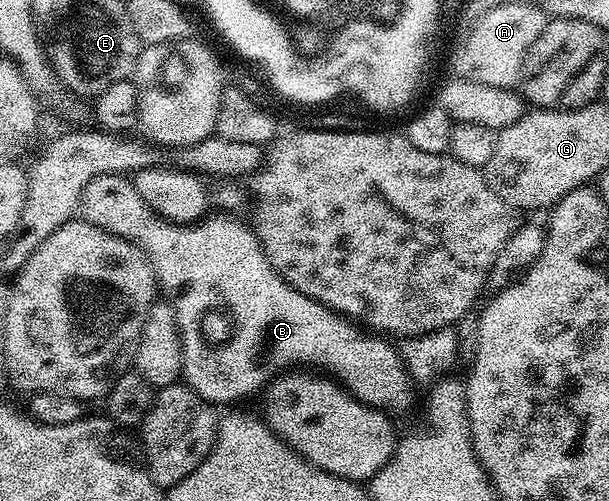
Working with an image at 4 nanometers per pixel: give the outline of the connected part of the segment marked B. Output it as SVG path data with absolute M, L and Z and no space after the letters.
M123 174L99 175L97 179L90 181L90 185L86 185L84 198L82 200L83 218L94 225L98 225L98 229L102 229L111 235L122 237L126 241L130 241L134 246L140 247L144 250L148 260L152 262L159 290L170 300L174 313L178 317L178 329L182 337L182 365L184 366L182 379L186 386L194 393L198 393L198 397L202 397L207 403L213 405L221 405L220 403L240 405L243 404L240 403L243 399L248 399L251 395L257 394L256 396L259 396L276 376L285 374L289 369L296 369L301 365L307 365L309 368L319 369L321 372L327 373L331 378L337 380L349 395L352 395L358 402L366 404L367 407L375 407L385 413L406 410L412 403L414 380L412 376L408 374L408 368L404 366L401 352L397 350L397 348L395 351L395 349L388 344L391 342L388 342L385 338L373 337L371 334L365 333L355 322L349 321L345 316L337 315L336 312L331 311L329 307L324 307L318 301L314 301L310 297L298 293L298 289L290 286L288 282L272 268L272 262L266 257L266 253L262 249L259 239L256 238L255 230L253 230L247 222L245 222L246 224L239 223L236 217L228 213L217 214L218 215L214 215L214 213L209 214L207 217L200 219L199 222L189 223L187 225L167 222L148 207L146 201L135 191L131 178L125 177Z

